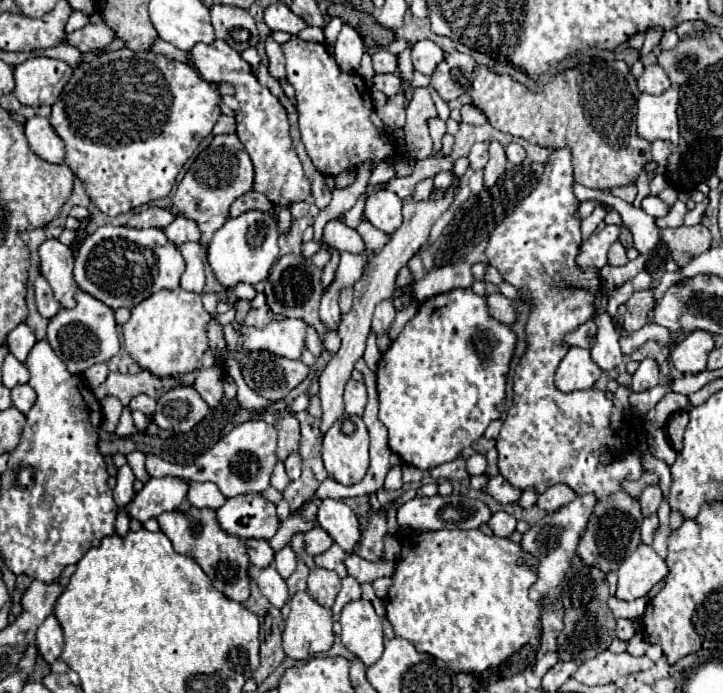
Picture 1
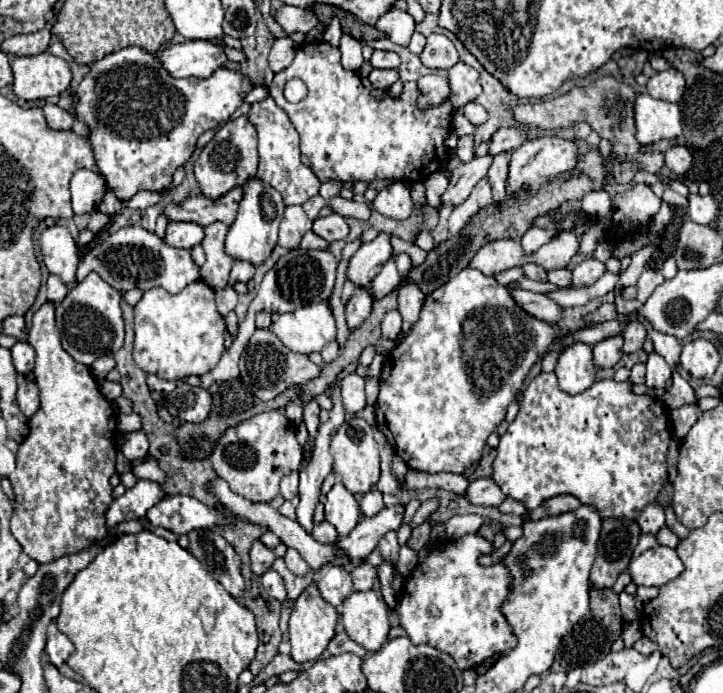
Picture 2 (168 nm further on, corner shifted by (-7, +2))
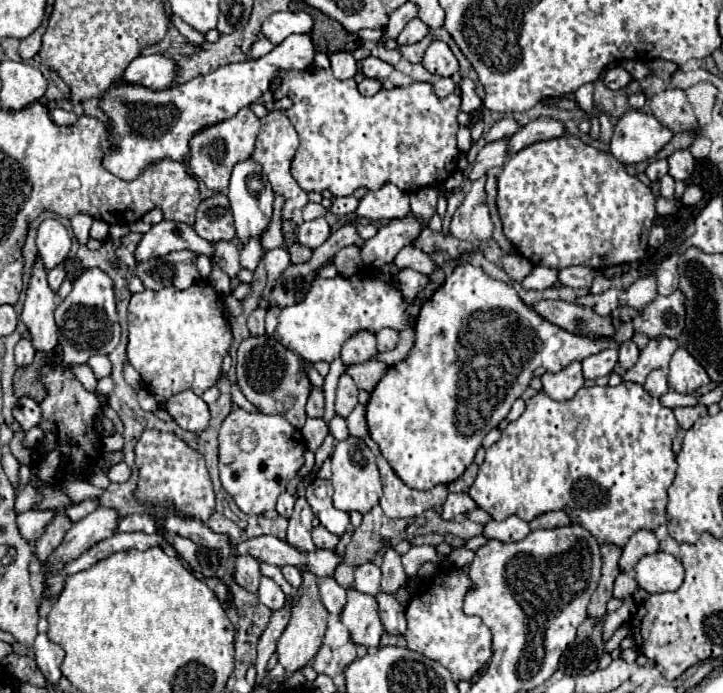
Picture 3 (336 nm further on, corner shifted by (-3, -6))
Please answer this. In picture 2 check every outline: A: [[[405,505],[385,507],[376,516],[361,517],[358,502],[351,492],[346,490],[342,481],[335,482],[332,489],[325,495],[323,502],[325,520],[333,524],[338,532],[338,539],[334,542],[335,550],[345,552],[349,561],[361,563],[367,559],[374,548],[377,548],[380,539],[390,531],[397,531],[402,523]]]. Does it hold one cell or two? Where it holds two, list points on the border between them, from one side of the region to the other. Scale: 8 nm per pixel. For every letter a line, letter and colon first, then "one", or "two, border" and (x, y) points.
A: two, border (362, 518), (346, 535), (338, 535)

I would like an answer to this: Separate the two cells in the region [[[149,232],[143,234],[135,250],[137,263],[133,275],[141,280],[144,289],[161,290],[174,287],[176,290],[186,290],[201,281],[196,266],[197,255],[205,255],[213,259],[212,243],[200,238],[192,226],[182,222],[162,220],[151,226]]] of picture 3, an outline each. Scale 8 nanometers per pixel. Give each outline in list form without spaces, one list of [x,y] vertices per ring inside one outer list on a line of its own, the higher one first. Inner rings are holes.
[[[162,220],[151,227],[149,232],[143,234],[142,240],[136,247],[137,262],[180,250],[189,250],[193,254],[205,255],[213,259],[212,243],[200,238],[192,226],[182,222]]]
[[[189,250],[169,252],[146,261],[137,262],[133,275],[141,280],[144,289],[161,290],[174,287],[186,290],[201,281],[196,266],[197,254]]]

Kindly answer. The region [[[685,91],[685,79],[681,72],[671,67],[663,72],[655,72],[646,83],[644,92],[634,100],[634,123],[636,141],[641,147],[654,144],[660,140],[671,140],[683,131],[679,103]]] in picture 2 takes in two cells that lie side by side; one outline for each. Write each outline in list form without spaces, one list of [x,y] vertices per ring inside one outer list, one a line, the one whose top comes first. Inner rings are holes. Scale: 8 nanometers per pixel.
[[[673,67],[663,72],[655,72],[644,88],[644,92],[652,96],[652,98],[672,103],[680,103],[684,91],[684,76]]]
[[[642,92],[634,100],[636,141],[641,147],[660,140],[671,140],[683,131],[679,103],[652,98]]]

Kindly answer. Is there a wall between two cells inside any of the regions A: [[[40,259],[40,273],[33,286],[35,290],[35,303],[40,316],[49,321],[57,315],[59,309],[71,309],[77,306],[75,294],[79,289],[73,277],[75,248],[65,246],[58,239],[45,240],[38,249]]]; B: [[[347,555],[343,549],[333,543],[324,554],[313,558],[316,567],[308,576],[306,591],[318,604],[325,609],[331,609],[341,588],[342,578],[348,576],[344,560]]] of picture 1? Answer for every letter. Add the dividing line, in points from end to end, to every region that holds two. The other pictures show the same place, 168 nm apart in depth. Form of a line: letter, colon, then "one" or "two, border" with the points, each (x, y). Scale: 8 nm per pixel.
A: two, border (40, 274), (48, 283), (53, 296), (61, 307)
B: two, border (316, 567), (333, 570), (341, 579)

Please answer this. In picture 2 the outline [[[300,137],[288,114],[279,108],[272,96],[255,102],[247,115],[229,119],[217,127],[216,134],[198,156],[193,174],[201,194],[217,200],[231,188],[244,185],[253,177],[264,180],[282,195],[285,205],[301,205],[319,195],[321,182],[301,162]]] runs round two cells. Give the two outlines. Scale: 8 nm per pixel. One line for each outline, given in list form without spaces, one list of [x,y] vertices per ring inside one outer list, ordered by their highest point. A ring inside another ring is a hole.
[[[268,96],[262,102],[253,103],[247,116],[257,130],[259,164],[256,177],[280,192],[285,205],[301,205],[312,196],[319,195],[320,180],[301,162],[298,131],[290,122],[288,114],[276,105],[272,96]]]
[[[247,115],[229,119],[217,127],[216,134],[198,156],[194,163],[193,174],[199,184],[201,194],[210,200],[217,200],[231,188],[244,185],[256,177],[259,155],[257,150],[257,130]]]

